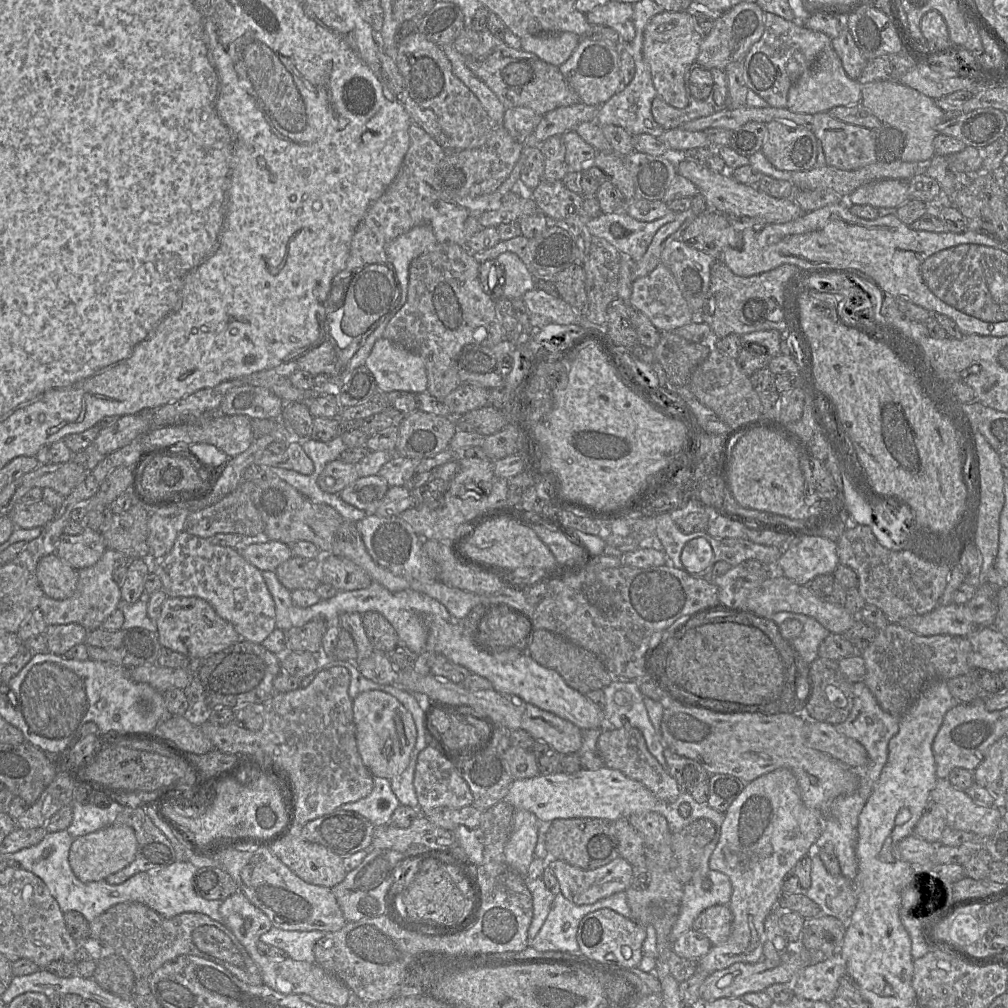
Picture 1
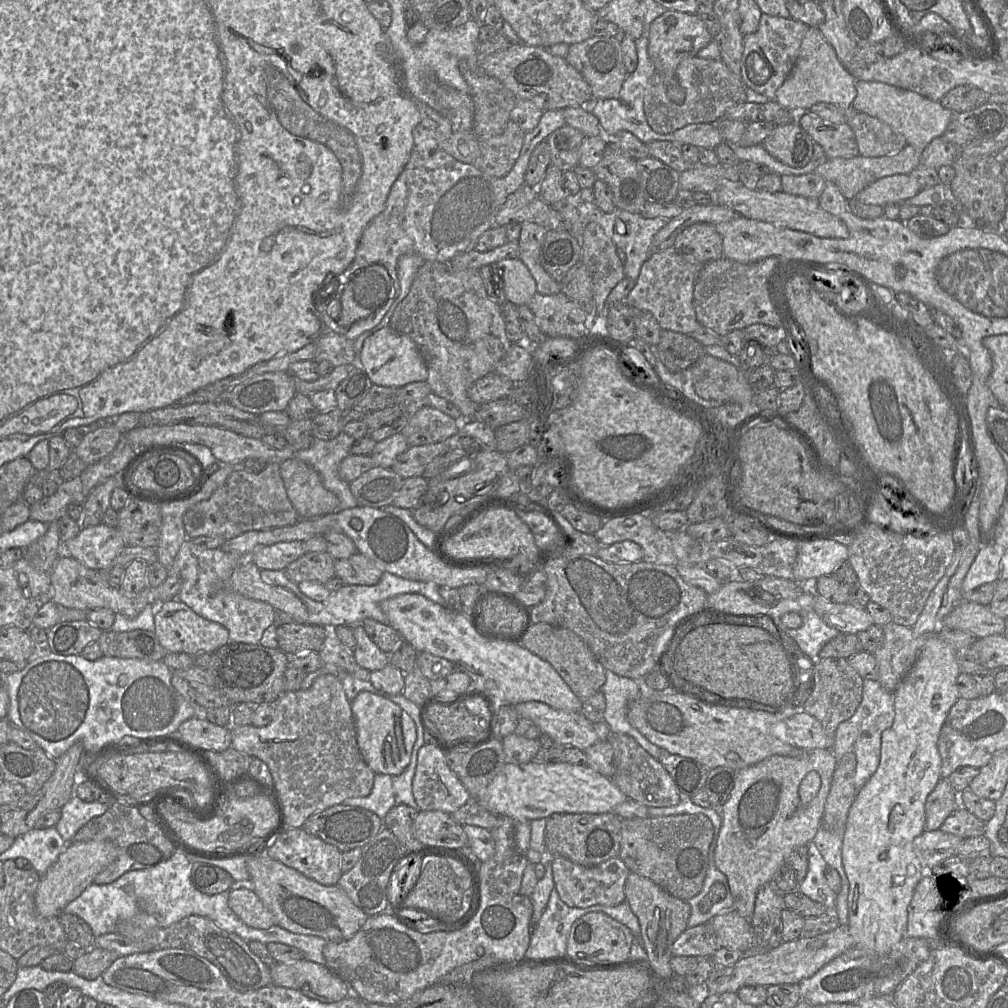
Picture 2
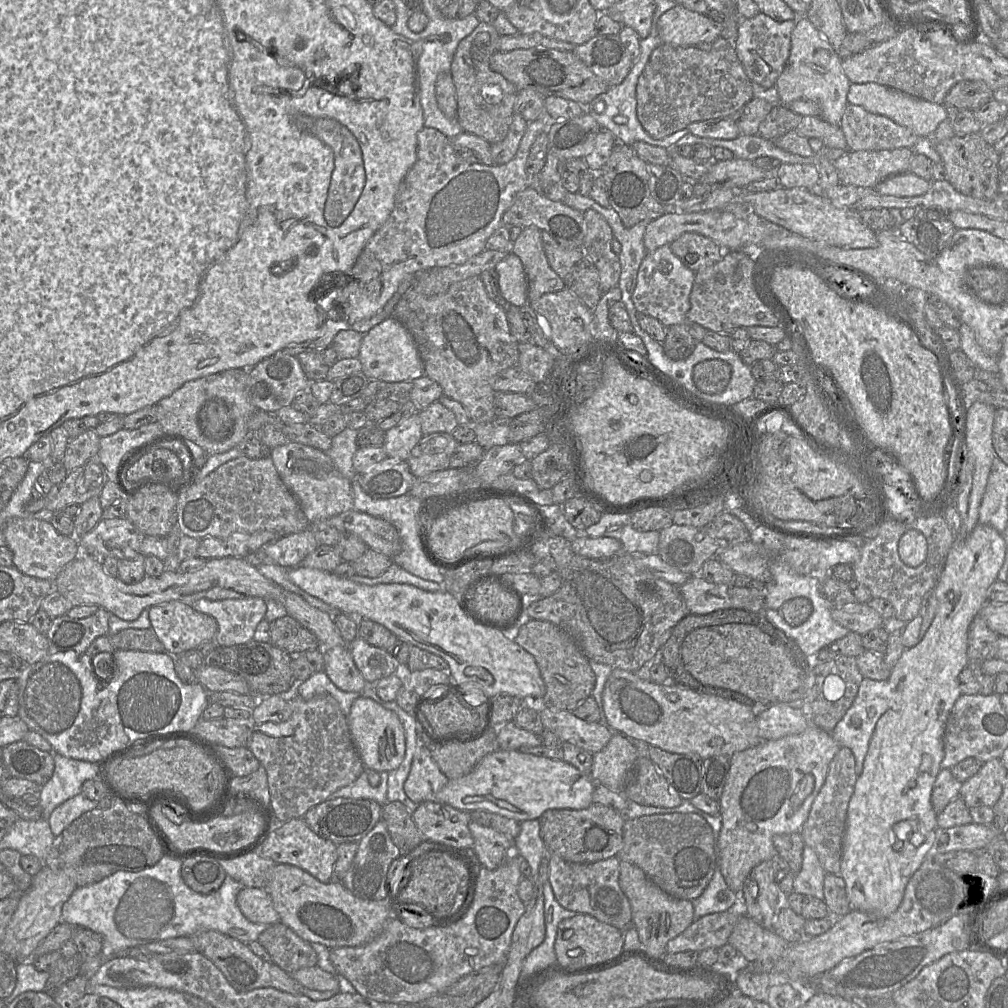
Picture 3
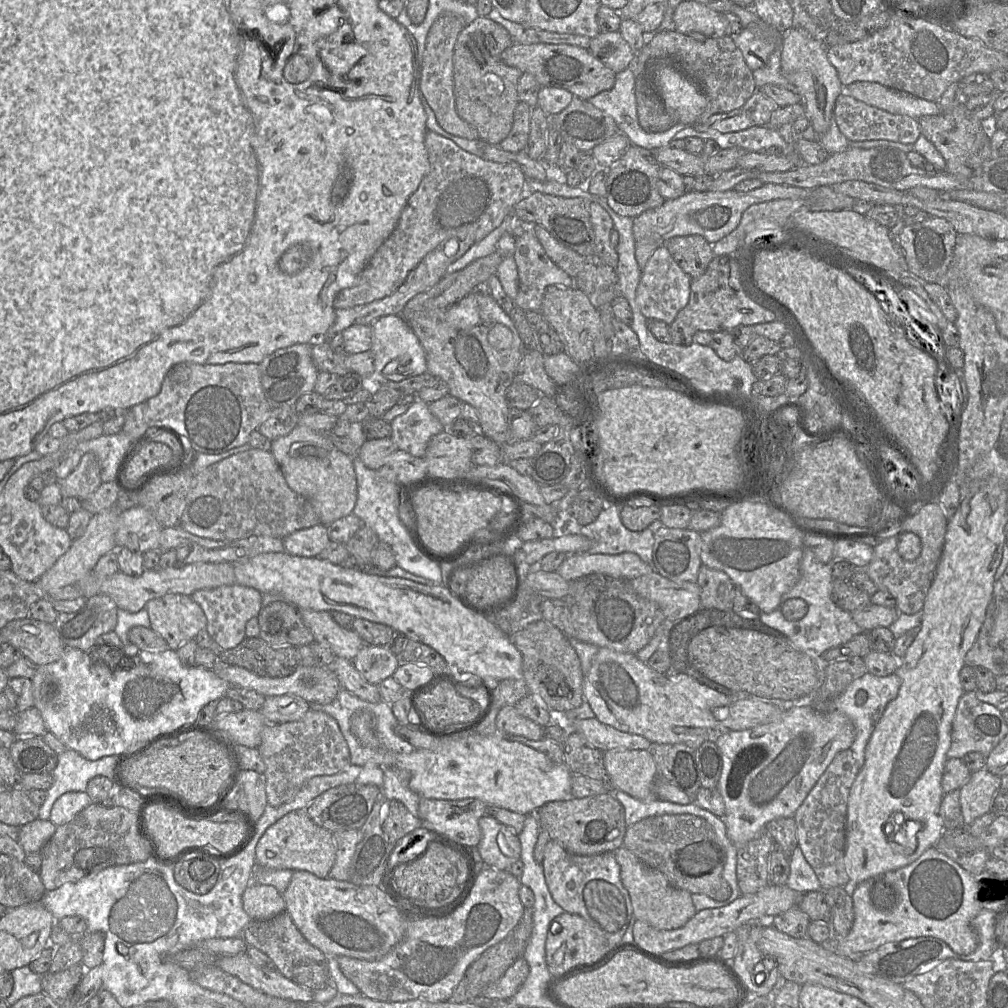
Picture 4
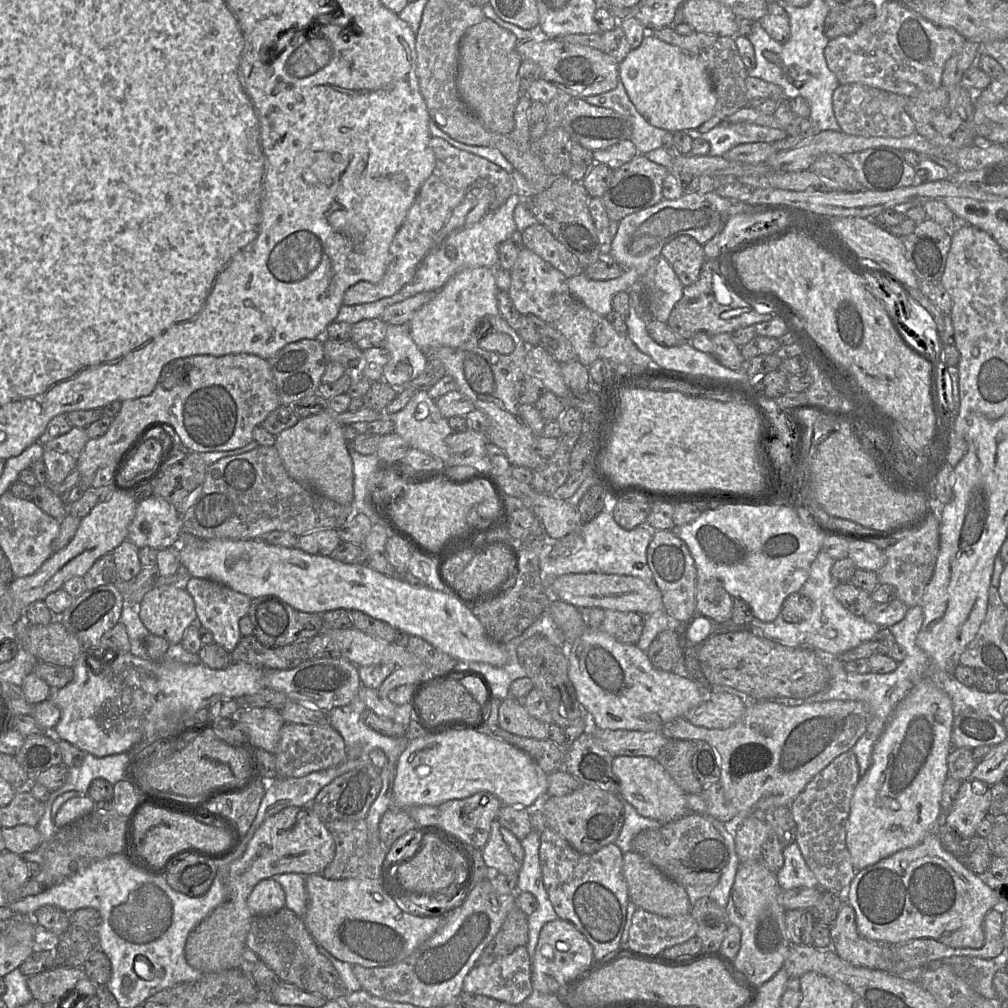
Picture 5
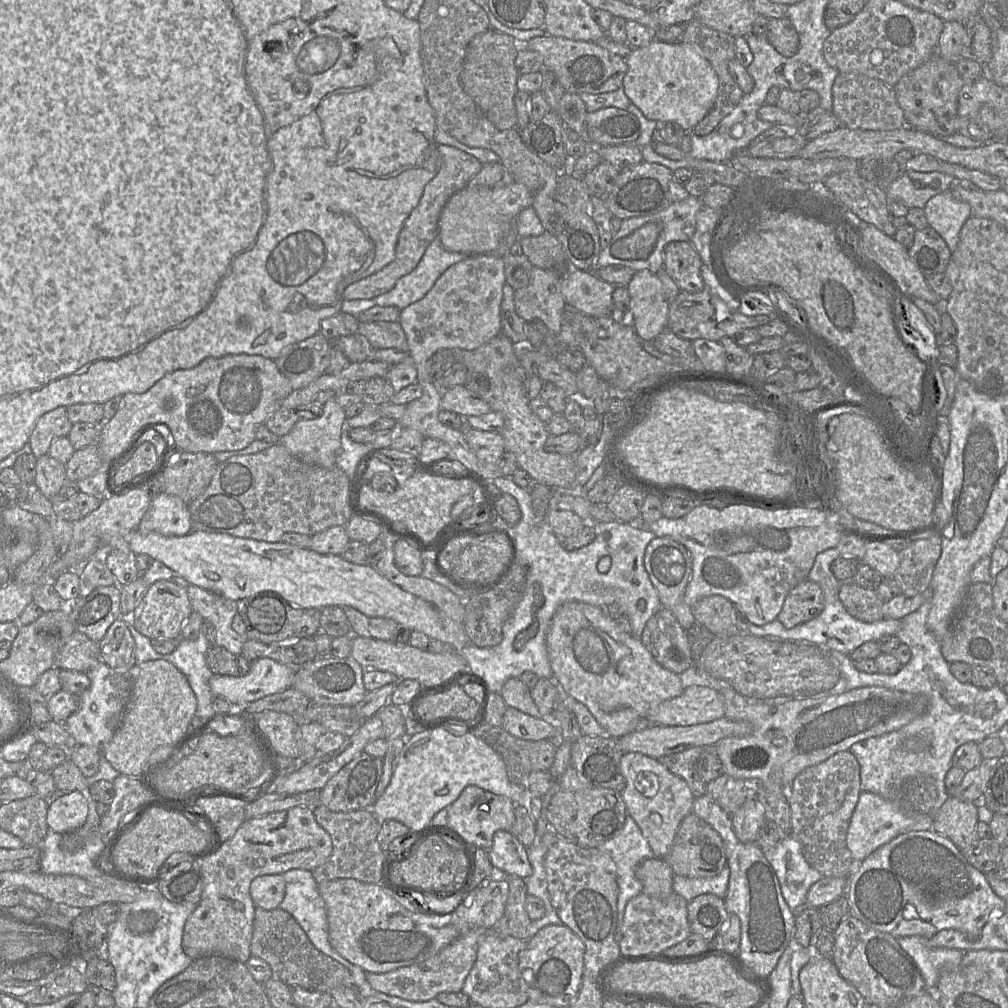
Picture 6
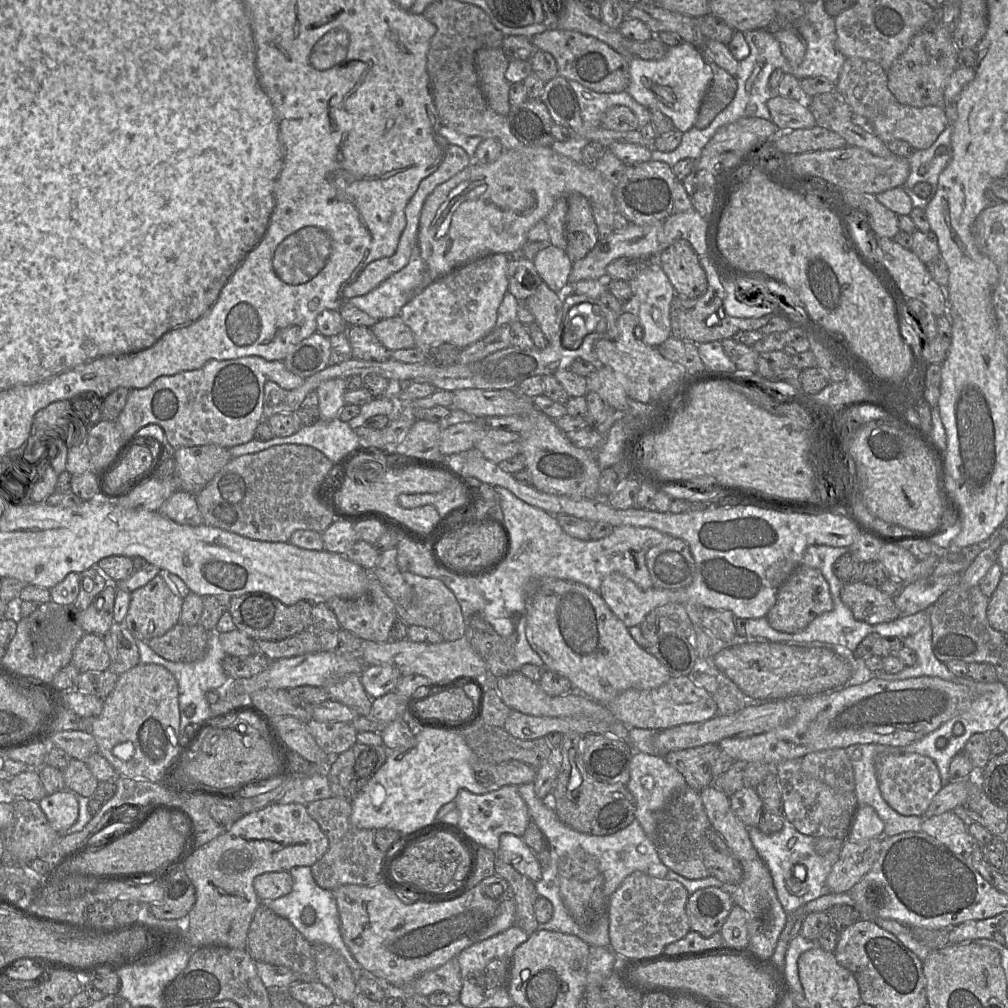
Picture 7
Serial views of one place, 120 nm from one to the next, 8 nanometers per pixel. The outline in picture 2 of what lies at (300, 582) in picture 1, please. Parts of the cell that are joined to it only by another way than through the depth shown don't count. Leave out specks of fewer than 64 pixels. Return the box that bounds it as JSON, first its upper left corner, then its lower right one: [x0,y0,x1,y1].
[285,552,335,584]

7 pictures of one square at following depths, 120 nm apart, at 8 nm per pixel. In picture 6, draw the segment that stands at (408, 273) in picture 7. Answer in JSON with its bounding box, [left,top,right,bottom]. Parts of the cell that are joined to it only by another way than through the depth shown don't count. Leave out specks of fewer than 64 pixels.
[341,236,472,317]

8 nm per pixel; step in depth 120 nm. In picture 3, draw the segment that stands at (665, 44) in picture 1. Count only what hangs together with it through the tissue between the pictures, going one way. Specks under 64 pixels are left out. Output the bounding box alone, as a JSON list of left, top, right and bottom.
[657,5,720,47]

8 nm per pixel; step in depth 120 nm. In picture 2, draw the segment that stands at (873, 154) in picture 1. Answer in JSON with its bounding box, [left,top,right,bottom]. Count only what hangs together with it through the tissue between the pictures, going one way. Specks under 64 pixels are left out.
[796,110,860,159]

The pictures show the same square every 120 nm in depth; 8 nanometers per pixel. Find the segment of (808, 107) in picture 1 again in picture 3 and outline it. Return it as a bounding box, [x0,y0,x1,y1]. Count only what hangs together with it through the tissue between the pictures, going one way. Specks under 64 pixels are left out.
[775,16,851,125]

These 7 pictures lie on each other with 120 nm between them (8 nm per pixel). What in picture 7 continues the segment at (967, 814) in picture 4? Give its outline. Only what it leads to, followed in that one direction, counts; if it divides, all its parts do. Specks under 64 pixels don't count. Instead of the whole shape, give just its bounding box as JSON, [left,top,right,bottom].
[921,811,974,858]

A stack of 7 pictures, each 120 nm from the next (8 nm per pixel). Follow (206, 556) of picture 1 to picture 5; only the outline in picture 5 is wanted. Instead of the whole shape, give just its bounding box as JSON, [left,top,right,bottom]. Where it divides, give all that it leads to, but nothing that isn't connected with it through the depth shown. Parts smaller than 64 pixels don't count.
[185,577,251,653]

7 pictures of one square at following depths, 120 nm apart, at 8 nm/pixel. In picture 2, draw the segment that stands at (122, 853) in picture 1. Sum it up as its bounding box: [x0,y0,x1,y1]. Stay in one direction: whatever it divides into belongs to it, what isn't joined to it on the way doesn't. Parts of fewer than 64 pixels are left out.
[35,840,118,917]

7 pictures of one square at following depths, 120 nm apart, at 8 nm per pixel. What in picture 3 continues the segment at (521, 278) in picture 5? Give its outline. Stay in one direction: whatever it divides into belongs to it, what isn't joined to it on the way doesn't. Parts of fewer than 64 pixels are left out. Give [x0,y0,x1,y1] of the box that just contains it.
[512,226,566,303]

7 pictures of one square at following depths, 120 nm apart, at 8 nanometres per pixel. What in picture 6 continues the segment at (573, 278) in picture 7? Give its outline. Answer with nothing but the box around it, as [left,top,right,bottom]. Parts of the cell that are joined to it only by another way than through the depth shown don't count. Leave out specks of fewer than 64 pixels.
[595,195,701,274]

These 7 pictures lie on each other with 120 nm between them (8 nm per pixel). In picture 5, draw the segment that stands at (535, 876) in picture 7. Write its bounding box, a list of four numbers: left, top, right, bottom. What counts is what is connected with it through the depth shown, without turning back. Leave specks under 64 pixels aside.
[481,819,524,873]

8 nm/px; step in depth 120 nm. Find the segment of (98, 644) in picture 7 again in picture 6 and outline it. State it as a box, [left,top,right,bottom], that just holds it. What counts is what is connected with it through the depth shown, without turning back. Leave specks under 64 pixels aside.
[55,631,100,672]

